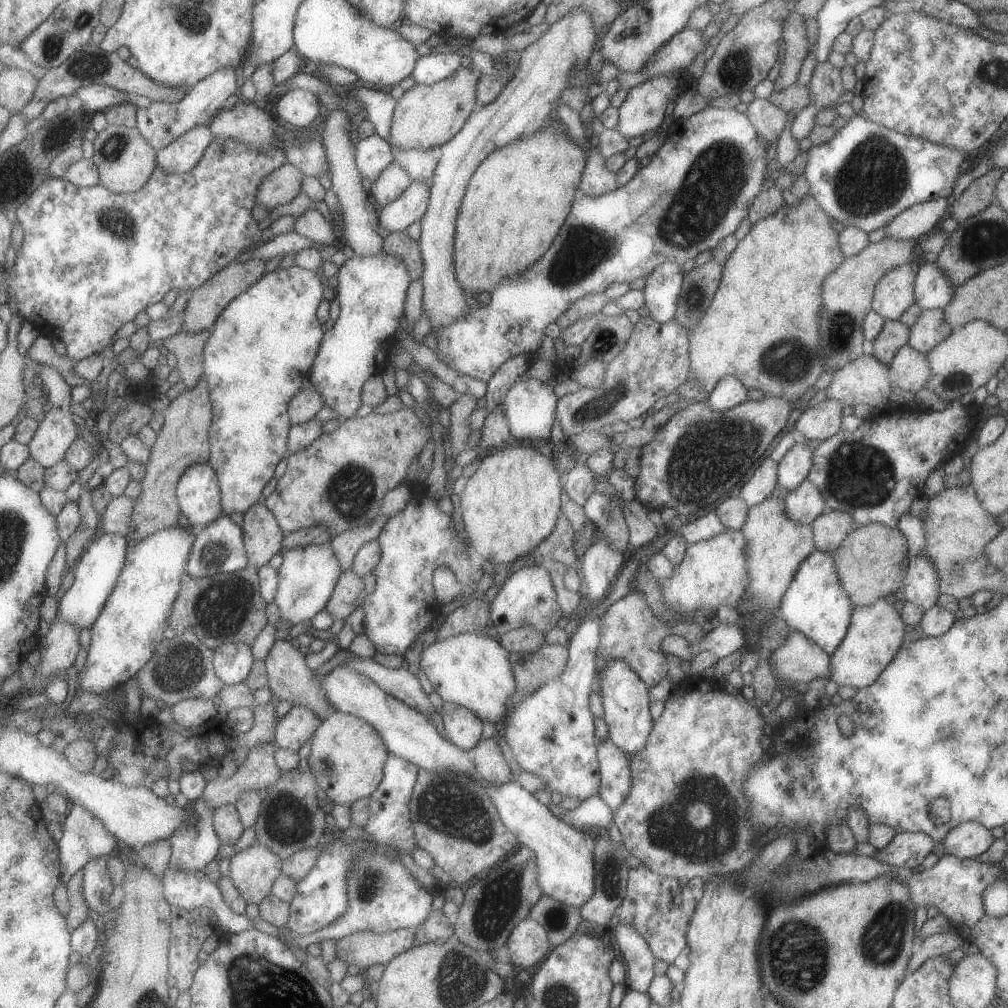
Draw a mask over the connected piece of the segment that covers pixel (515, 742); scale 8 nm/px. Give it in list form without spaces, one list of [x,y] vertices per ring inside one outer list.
[[[602,617],[577,621],[572,628],[571,659],[568,670],[558,680],[542,686],[530,700],[514,707],[501,732],[513,751],[513,758],[524,771],[534,772],[550,786],[548,791],[584,802],[601,790],[594,714],[590,712],[592,680],[601,647]]]

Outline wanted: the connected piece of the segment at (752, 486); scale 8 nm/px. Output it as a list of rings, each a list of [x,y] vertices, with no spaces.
[[[765,457],[754,471],[753,477],[743,485],[739,496],[751,507],[772,497],[772,492],[778,488],[778,463],[770,457]]]

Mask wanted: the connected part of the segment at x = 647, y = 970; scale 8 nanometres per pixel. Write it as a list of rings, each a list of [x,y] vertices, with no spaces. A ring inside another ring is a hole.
[[[612,924],[618,948],[624,956],[626,968],[626,987],[646,994],[655,977],[657,958],[654,956],[648,942],[642,938],[638,930],[630,924]]]

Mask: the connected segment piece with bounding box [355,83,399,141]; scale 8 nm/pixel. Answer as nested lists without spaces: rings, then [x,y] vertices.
[[[373,86],[355,87],[356,97],[365,105],[369,119],[377,126],[378,133],[389,141],[392,140],[392,129],[399,100],[392,94],[382,92]]]

